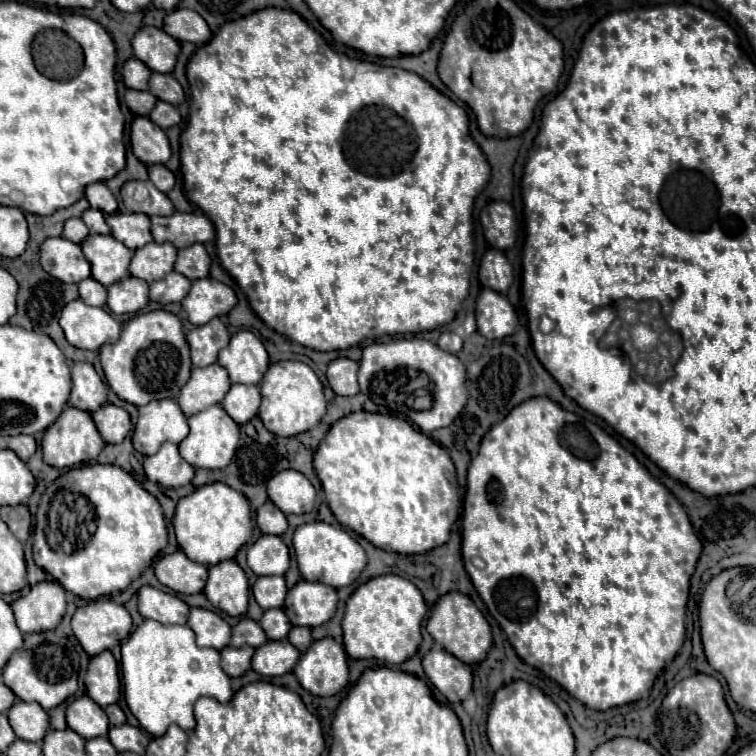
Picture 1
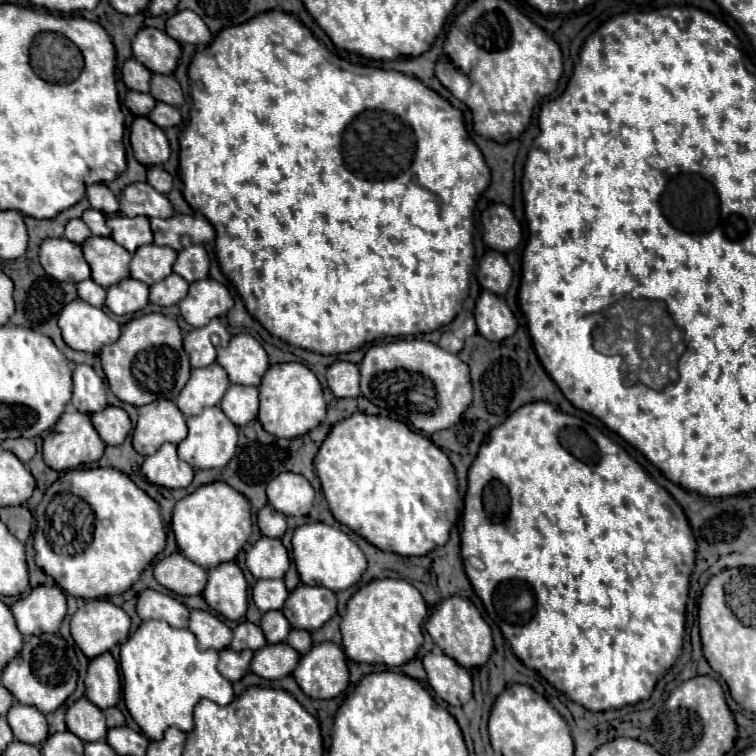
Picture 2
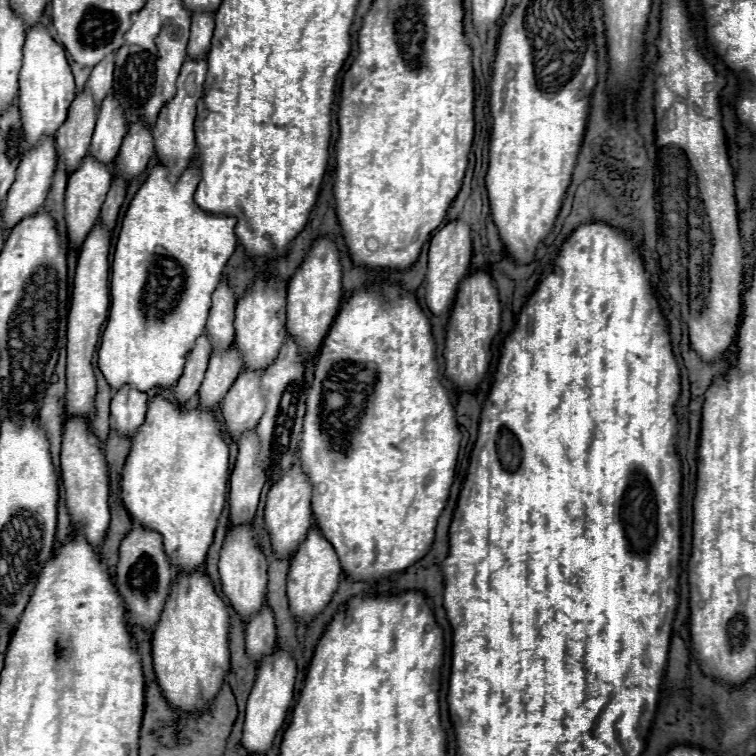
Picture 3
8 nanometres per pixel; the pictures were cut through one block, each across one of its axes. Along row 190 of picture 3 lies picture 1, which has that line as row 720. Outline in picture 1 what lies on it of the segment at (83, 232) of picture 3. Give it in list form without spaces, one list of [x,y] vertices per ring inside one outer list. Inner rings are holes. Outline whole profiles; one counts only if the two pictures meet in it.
[[[80,696],[72,704],[68,704],[66,724],[70,730],[80,734],[84,740],[106,736],[110,728],[104,710],[88,696]]]

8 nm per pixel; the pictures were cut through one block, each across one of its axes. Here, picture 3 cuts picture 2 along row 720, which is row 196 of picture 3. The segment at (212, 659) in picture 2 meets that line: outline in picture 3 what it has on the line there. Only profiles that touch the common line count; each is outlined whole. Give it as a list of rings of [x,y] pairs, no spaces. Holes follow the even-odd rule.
[[[192,162],[176,184],[168,180],[166,166],[154,166],[146,182],[136,192],[116,242],[112,260],[112,304],[102,344],[98,350],[98,368],[112,390],[126,384],[140,392],[170,390],[182,376],[186,356],[202,336],[210,312],[210,298],[220,282],[222,270],[236,248],[236,218],[212,216],[194,204],[194,192],[200,180],[198,166]]]

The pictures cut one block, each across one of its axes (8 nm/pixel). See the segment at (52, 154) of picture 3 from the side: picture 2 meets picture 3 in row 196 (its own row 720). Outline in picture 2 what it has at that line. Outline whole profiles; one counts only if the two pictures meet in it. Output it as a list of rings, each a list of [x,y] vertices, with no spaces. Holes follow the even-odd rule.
[[[14,704],[6,714],[6,720],[14,738],[24,744],[40,746],[48,738],[48,722],[44,714],[38,714],[38,710],[34,710],[32,706]]]

